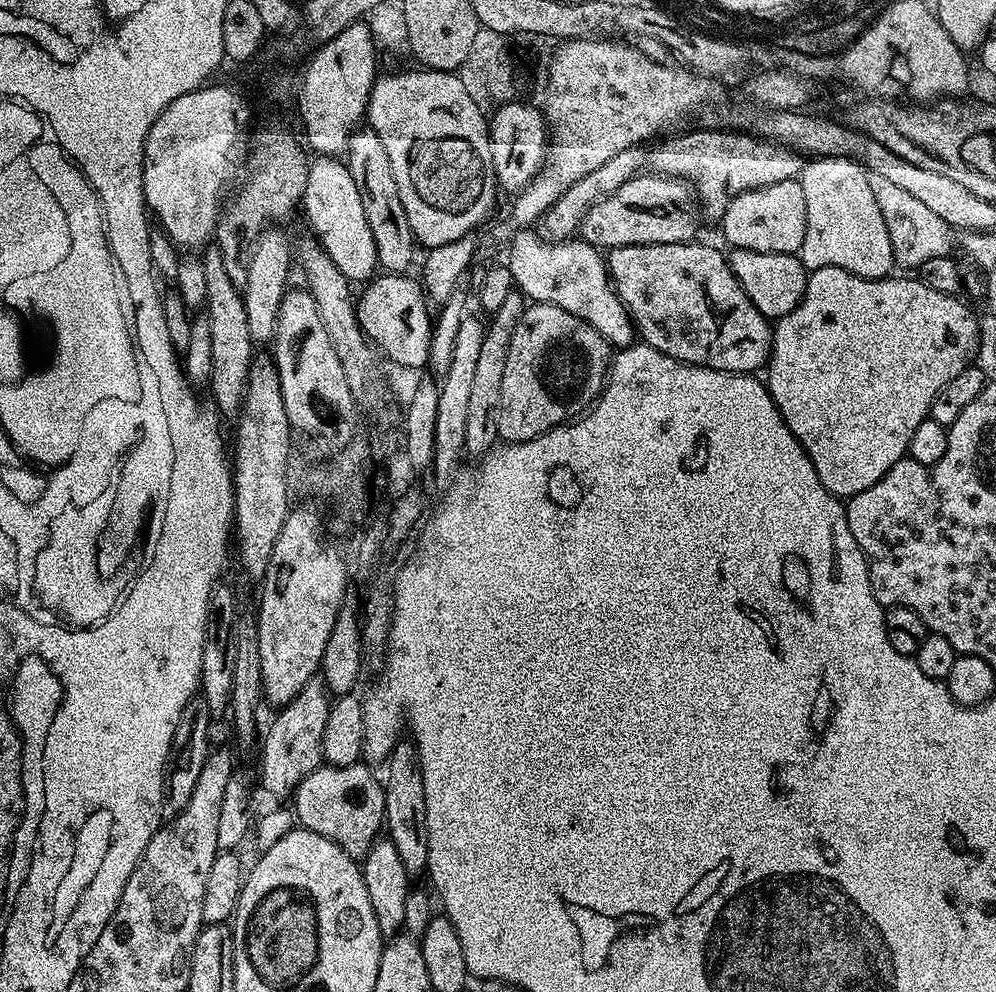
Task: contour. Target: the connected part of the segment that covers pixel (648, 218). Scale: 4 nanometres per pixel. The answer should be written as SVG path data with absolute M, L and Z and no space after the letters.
M638 174L634 179L628 180L618 190L614 190L614 194L598 202L584 215L579 235L585 244L590 244L597 250L611 250L643 244L687 244L697 239L696 231L700 228L700 220L702 221L702 209L692 185L686 180L679 180L677 176L644 175Z

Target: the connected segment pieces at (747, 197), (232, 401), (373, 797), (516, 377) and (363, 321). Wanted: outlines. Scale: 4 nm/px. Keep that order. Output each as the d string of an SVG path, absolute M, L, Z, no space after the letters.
M799 179L774 182L746 194L738 194L724 211L724 236L732 248L755 252L799 253L802 238L806 238L806 198Z
M209 243L202 259L206 270L206 315L211 337L210 391L212 390L212 396L216 399L214 407L217 413L224 418L236 418L240 415L240 407L244 405L244 391L248 385L250 366L254 359L250 326L246 322L244 294L232 281L230 274L226 274L226 262L222 262L219 244Z
M364 762L318 767L302 778L294 793L294 816L299 827L330 838L330 842L353 858L364 857L385 827L384 785L381 777L367 767L370 768Z
M529 303L510 338L510 354L506 354L506 375L502 378L502 406L498 410L500 440L508 444L521 444L527 440L538 438L543 432L548 432L551 428L557 428L560 424L565 423L569 417L576 418L587 413L592 405L599 401L600 393L603 392L604 386L608 382L608 369L612 363L613 355L612 345L606 342L606 338L602 338L602 334L598 334L598 330L594 330L594 326L582 322L582 318L574 318L574 314L566 314L566 310L562 310L562 306Z
M380 274L369 279L368 289L361 296L359 293L356 300L356 317L365 336L385 361L393 360L400 368L423 369L428 363L434 316L428 313L430 301L421 281L410 277L408 274Z

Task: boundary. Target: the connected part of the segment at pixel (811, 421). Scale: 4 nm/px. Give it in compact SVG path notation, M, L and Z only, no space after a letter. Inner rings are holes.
M819 268L808 274L808 285L804 291L804 296L800 300L800 305L790 313L789 316L777 319L774 324L774 331L772 333L772 355L768 358L766 365L766 383L768 386L768 393L774 398L774 402L778 406L778 410L782 414L782 418L786 422L786 426L798 438L798 442L806 450L806 454L810 458L810 462L814 462L814 470L818 470L818 478L822 482L824 489L837 498L851 498L857 496L862 490L866 490L870 486L874 486L874 482L881 480L888 471L890 471L900 460L908 456L908 447L910 446L910 438L914 438L914 430L918 430L918 426L922 426L922 422L929 419L932 403L934 398L938 398L938 390L942 390L942 386L946 386L946 382L950 382L950 378L958 378L958 374L962 374L962 370L966 370L973 363L972 360L976 356L976 347L980 344L980 332L976 329L976 320L972 317L972 312L966 305L960 301L956 296L947 296L946 294L938 294L938 290L930 290L930 286L926 286L923 280L913 278L907 280L904 276L896 276L897 274L889 274L883 280L867 280L861 276L850 274L841 268Z

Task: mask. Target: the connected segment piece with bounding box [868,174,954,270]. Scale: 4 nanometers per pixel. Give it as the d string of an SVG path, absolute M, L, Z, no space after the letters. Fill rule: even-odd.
M870 174L868 181L886 221L897 267L918 270L930 258L938 258L951 253L954 232L950 225L939 218L938 214L933 213L931 209L923 205L918 198L907 193L906 190L899 189L894 182L887 181L885 177Z

